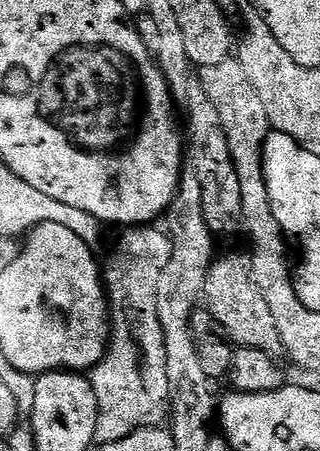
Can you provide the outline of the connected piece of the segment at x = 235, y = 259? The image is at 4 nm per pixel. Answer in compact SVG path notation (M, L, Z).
M219 255L208 270L208 278L204 282L201 299L204 301L205 311L212 314L214 324L221 329L225 339L231 345L252 350L264 350L273 357L277 357L282 352L280 330L276 330L272 310L268 310L268 302L264 302L264 294L260 294L256 282L252 278L245 255Z

